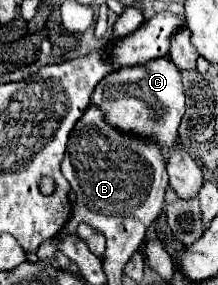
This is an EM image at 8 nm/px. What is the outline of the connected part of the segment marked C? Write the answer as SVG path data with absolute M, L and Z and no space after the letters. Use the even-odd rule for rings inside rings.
M169 57L147 61L145 65L121 67L101 79L101 85L93 91L93 105L105 113L109 125L117 125L121 133L133 133L133 137L153 137L161 149L171 149L177 141L177 129L185 113L185 93L181 83L181 71Z

